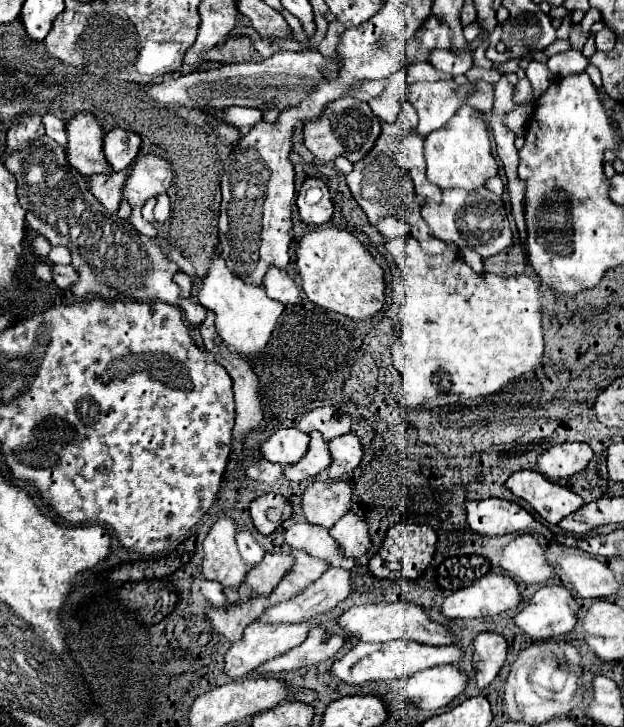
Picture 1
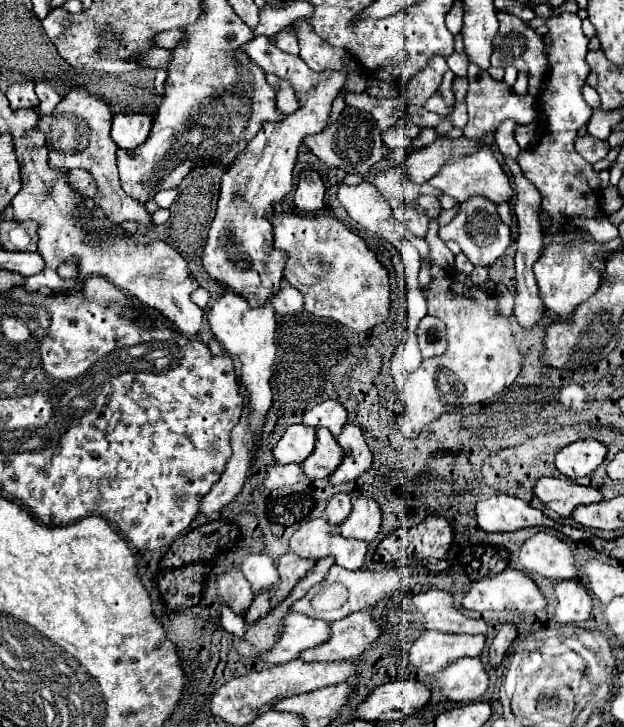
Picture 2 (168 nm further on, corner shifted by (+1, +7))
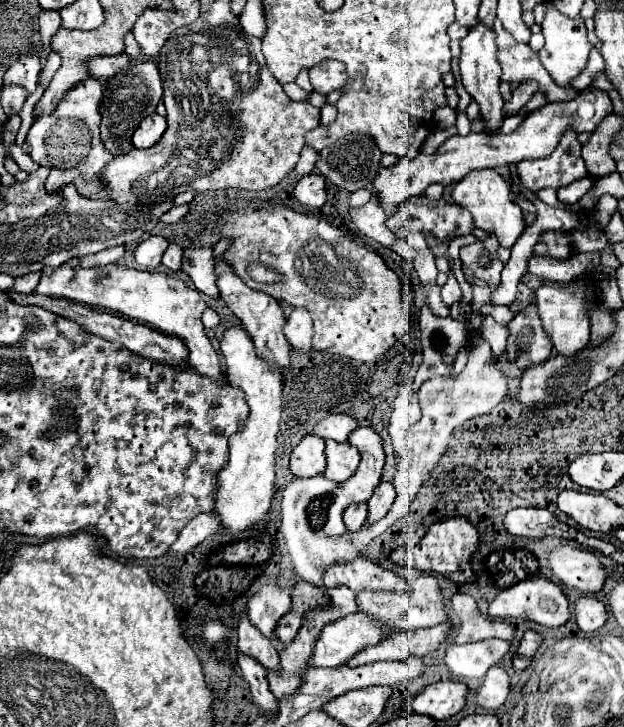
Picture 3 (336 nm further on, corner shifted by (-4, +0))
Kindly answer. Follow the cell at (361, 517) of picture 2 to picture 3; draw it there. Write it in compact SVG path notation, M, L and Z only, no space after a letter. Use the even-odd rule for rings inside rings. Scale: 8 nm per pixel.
M380 480L380 484L376 486L372 498L366 502L368 504L368 520L366 520L366 524L372 524L372 522L384 518L388 508L392 506L394 498L396 498L394 484L386 486L386 480Z

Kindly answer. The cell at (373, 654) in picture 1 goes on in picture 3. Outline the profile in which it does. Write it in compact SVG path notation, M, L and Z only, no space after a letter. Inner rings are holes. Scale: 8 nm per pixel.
M482 640L454 644L446 650L446 666L456 678L482 678L510 650L508 640Z

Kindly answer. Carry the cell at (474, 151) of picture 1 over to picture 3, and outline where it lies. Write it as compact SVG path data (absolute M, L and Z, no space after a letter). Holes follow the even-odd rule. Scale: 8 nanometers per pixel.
M472 170L472 172L468 172L456 184L452 198L456 204L464 206L474 216L476 228L484 230L486 234L496 236L496 240L502 248L512 248L516 244L516 240L522 236L522 232L526 230L522 210L512 202L510 184L506 184L506 180L496 170Z

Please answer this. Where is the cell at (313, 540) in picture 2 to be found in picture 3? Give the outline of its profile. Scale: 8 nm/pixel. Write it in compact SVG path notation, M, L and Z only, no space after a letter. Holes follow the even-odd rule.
M358 556L356 560L348 562L348 564L336 564L336 566L328 568L324 574L324 584L326 584L326 588L348 586L356 594L362 590L406 592L406 588L410 588L410 584L402 576L396 576L394 572L372 564L364 556Z

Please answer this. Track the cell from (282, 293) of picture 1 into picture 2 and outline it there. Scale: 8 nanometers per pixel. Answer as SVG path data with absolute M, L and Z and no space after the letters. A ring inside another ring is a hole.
M285 285L285 287L277 289L271 303L273 303L273 307L279 315L293 315L303 307L303 297L301 297L299 289L293 289L291 285Z

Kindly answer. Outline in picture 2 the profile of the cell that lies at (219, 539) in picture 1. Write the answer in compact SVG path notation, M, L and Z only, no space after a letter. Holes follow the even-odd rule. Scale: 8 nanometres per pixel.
M231 567L229 571L217 575L217 591L223 597L223 601L239 615L251 605L253 601L253 589L249 589L249 581L245 581L245 575L241 569Z

